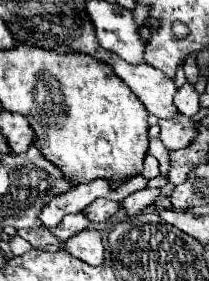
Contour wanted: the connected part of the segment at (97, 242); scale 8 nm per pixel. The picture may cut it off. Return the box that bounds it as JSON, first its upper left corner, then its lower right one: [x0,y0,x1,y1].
[62,229,104,265]

